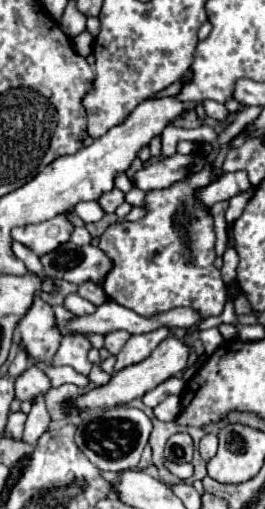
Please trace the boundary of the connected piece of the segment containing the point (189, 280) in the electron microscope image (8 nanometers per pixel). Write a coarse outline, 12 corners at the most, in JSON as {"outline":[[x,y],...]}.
{"outline":[[210,165],[100,237],[106,295],[138,315],[220,315]]}

